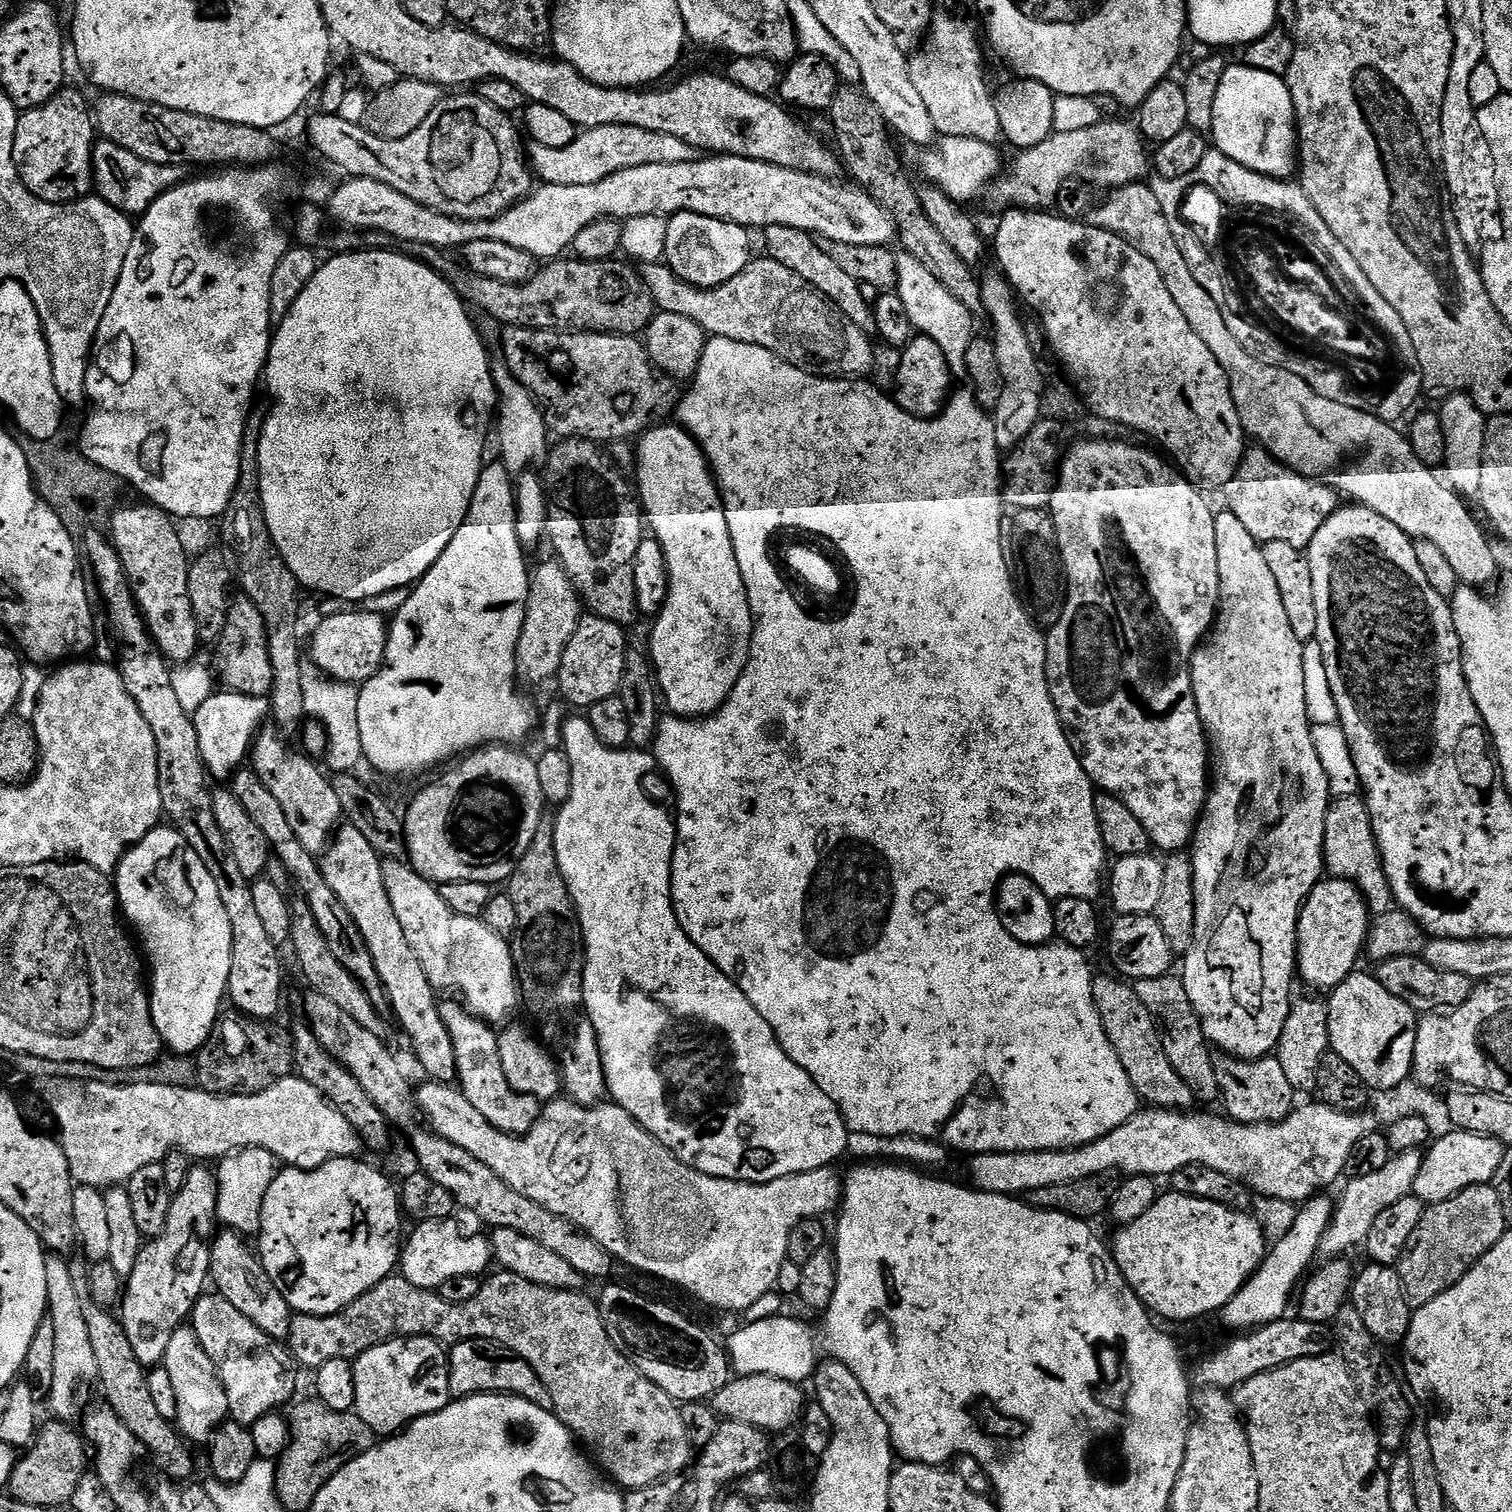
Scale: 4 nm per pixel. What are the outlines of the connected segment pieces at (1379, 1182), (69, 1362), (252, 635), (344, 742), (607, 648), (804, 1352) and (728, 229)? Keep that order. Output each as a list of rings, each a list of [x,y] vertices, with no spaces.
[[[1406,1150],[1393,1155],[1391,1160],[1374,1174],[1366,1174],[1357,1180],[1349,1179],[1344,1193],[1334,1204],[1332,1221],[1326,1234],[1320,1239],[1319,1255],[1324,1258],[1340,1258],[1352,1247],[1363,1245],[1365,1238],[1370,1234],[1370,1226],[1378,1219],[1378,1214],[1386,1210],[1386,1206],[1394,1206],[1402,1198],[1412,1195],[1414,1178],[1418,1178],[1418,1170],[1424,1161],[1424,1152],[1421,1150]]]
[[[52,1254],[46,1259],[46,1294],[46,1316],[54,1322],[55,1335],[54,1382],[50,1393],[51,1415],[68,1422],[76,1412],[76,1395],[80,1392],[80,1383],[83,1380],[95,1381],[98,1375],[86,1317],[82,1314],[82,1302],[78,1298],[78,1290],[74,1290],[74,1278],[70,1278],[70,1263],[63,1255]]]
[[[246,598],[233,599],[228,610],[228,621],[224,627],[224,631],[218,637],[220,649],[216,652],[216,664],[214,663],[214,672],[218,677],[219,683],[223,685],[227,691],[241,692],[243,695],[252,695],[267,697],[271,693],[275,682],[274,666],[270,650],[268,649],[268,630],[266,622],[258,606],[254,606],[254,602],[250,602]]]
[[[311,662],[303,665],[302,702],[304,710],[311,719],[320,721],[328,728],[330,747],[328,747],[326,764],[328,762],[327,767],[336,774],[351,773],[356,768],[355,764],[364,760],[362,738],[358,730],[359,698],[360,688],[357,685],[334,680]]]
[[[591,614],[585,615],[580,621],[578,630],[574,630],[574,638],[570,638],[570,646],[566,646],[566,654],[562,654],[562,662],[558,673],[560,680],[560,692],[565,696],[563,699],[569,705],[573,704],[573,709],[587,710],[594,706],[594,702],[602,702],[602,698],[610,698],[619,693],[622,686],[622,678],[628,670],[628,636],[621,625],[610,622],[601,616]]]
[[[792,1320],[785,1330],[784,1336],[756,1336],[757,1325],[745,1323],[732,1337],[726,1340],[726,1351],[730,1357],[731,1367],[736,1376],[749,1376],[765,1372],[774,1378],[789,1380],[795,1384],[811,1381],[821,1363],[820,1348],[816,1345],[816,1336],[808,1324],[800,1320]]]
[[[678,212],[668,220],[662,256],[669,268],[695,288],[713,288],[730,282],[734,274],[752,263],[752,240],[749,229],[718,218],[710,218],[693,212]]]

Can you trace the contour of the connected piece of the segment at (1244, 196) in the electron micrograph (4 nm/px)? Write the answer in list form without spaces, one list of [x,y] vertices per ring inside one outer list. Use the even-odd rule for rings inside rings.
[[[1209,150],[1206,158],[1202,158],[1198,170],[1194,170],[1194,174],[1186,174],[1186,178],[1174,178],[1173,180],[1156,178],[1151,181],[1150,187],[1154,190],[1154,198],[1158,198],[1158,206],[1162,206],[1162,214],[1166,214],[1166,222],[1170,222],[1170,231],[1174,234],[1174,242],[1178,242],[1178,250],[1182,250],[1182,258],[1186,258],[1186,266],[1190,266],[1190,274],[1194,274],[1198,286],[1203,286],[1210,294],[1210,298],[1214,298],[1214,302],[1218,302],[1222,307],[1222,318],[1226,318],[1226,326],[1230,326],[1230,334],[1238,339],[1242,348],[1252,357],[1263,360],[1264,363],[1272,363],[1277,367],[1286,366],[1287,371],[1298,374],[1322,398],[1329,398],[1332,402],[1341,402],[1348,408],[1365,409],[1367,407],[1365,400],[1352,392],[1336,371],[1314,368],[1300,360],[1292,360],[1287,364],[1288,358],[1284,352],[1286,350],[1283,348],[1283,341],[1273,336],[1269,330],[1262,329],[1255,323],[1252,325],[1251,321],[1246,318],[1238,320],[1230,315],[1230,308],[1226,307],[1228,292],[1224,289],[1225,281],[1219,275],[1214,274],[1213,265],[1212,268],[1208,265],[1211,264],[1210,257],[1204,252],[1200,252],[1200,244],[1196,244],[1196,240],[1192,240],[1188,228],[1177,223],[1176,219],[1176,205],[1179,203],[1180,195],[1184,193],[1184,188],[1204,180],[1208,180],[1208,184],[1212,184],[1212,188],[1219,188],[1224,195],[1233,196],[1235,200],[1248,200],[1248,204],[1259,208],[1268,204],[1269,210],[1283,212],[1294,220],[1301,220],[1307,228],[1314,230],[1314,235],[1322,241],[1335,267],[1342,267],[1344,272],[1348,273],[1347,280],[1352,280],[1352,284],[1356,284],[1356,288],[1360,288],[1360,292],[1364,292],[1364,300],[1368,300],[1369,304],[1376,309],[1376,316],[1380,316],[1380,320],[1384,320],[1384,324],[1388,324],[1388,328],[1392,328],[1392,332],[1396,332],[1396,340],[1400,340],[1400,348],[1404,348],[1404,356],[1408,356],[1408,360],[1413,360],[1416,356],[1414,354],[1414,342],[1410,342],[1410,334],[1406,330],[1402,318],[1398,318],[1398,310],[1394,310],[1394,306],[1390,306],[1390,302],[1386,302],[1386,298],[1382,298],[1382,294],[1378,294],[1378,290],[1374,290],[1374,286],[1370,286],[1370,278],[1366,278],[1366,274],[1362,274],[1358,261],[1354,259],[1354,254],[1350,254],[1350,250],[1346,250],[1346,246],[1342,246],[1342,242],[1338,242],[1338,238],[1334,238],[1330,226],[1326,226],[1326,222],[1322,222],[1322,214],[1318,214],[1314,202],[1310,202],[1310,198],[1304,193],[1304,187],[1298,182],[1293,182],[1288,178],[1276,179],[1273,176],[1264,176],[1262,173],[1255,172],[1230,158],[1226,158],[1221,152],[1215,150]]]

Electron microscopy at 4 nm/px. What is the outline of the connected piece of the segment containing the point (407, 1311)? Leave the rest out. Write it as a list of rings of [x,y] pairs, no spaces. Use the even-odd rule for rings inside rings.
[[[500,1270],[497,1273],[497,1276],[489,1275],[481,1283],[478,1294],[474,1294],[470,1302],[446,1302],[439,1291],[414,1286],[414,1282],[407,1280],[403,1274],[387,1276],[340,1312],[329,1316],[293,1315],[287,1347],[301,1369],[315,1370],[334,1358],[355,1362],[366,1350],[398,1336],[425,1336],[445,1346],[467,1340],[488,1340],[491,1344],[514,1350],[520,1360],[534,1366],[538,1378],[542,1378],[542,1386],[550,1390],[556,1416],[573,1437],[588,1443],[587,1451],[594,1457],[595,1463],[621,1489],[649,1488],[667,1476],[680,1475],[693,1463],[694,1449],[686,1432],[686,1422],[682,1422],[681,1405],[653,1380],[637,1372],[635,1366],[617,1350],[614,1342],[610,1342],[610,1334],[606,1334],[606,1326],[602,1322],[600,1305],[593,1297],[591,1300],[587,1296],[587,1291],[567,1292],[561,1288],[526,1282],[526,1278],[518,1278],[518,1274],[513,1272]]]

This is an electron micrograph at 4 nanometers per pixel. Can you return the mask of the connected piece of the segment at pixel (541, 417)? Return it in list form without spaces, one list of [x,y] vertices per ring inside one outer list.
[[[502,358],[491,361],[492,381],[496,387],[498,397],[498,428],[500,424],[500,456],[503,466],[513,478],[519,478],[525,472],[535,469],[535,464],[543,465],[550,451],[548,436],[550,429],[546,423],[545,413],[541,405],[537,404],[530,390],[514,378],[508,369],[508,363]]]

